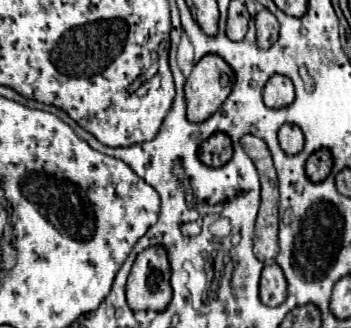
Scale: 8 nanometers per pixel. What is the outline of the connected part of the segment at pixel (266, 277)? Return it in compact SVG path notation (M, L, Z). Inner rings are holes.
M266 263L260 279L260 301L268 307L276 307L286 299L286 277L276 263Z

